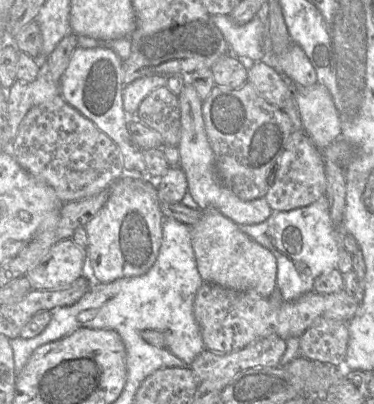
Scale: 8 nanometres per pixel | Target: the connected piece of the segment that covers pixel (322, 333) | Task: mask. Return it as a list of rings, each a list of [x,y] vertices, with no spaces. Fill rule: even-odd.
[[[321,318],[300,337],[300,354],[315,362],[343,366],[348,343],[348,321]]]

